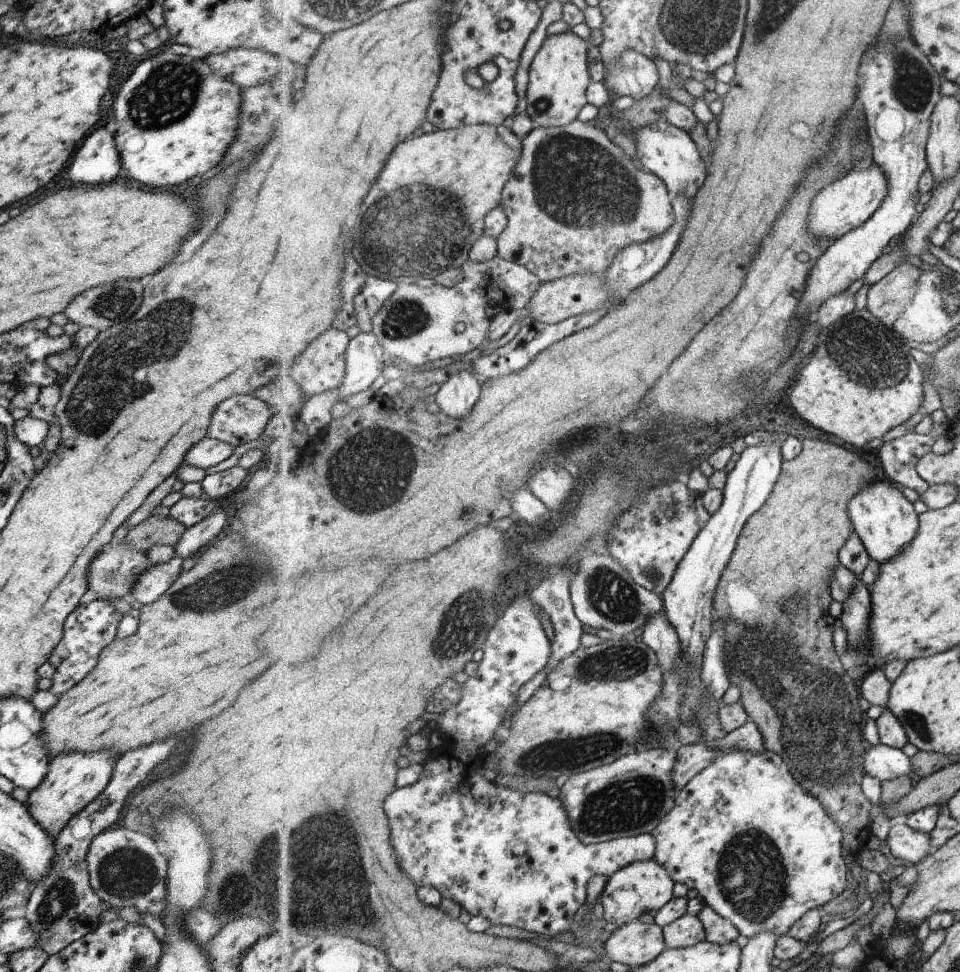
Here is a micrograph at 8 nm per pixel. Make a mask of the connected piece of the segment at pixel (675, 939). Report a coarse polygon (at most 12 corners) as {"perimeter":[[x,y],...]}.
{"perimeter":[[687,914],[664,927],[667,949],[706,941],[698,916]]}

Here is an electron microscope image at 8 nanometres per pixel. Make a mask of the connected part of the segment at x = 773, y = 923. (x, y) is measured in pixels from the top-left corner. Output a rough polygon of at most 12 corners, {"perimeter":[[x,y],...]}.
{"perimeter":[[772,751],[679,791],[655,860],[748,940],[847,890],[845,832]]}

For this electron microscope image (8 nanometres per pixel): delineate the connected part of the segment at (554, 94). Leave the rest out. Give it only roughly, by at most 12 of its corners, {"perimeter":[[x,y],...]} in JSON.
{"perimeter":[[548,36],[528,71],[527,111],[563,128],[588,104],[591,45]]}

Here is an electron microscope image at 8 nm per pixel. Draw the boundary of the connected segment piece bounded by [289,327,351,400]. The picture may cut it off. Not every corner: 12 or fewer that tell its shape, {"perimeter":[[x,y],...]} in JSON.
{"perimeter":[[332,327],[289,372],[307,400],[343,384],[351,338]]}

